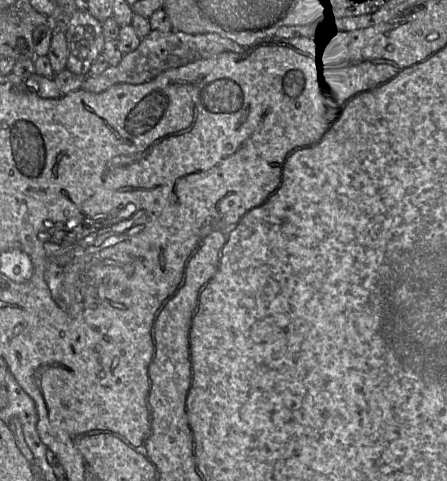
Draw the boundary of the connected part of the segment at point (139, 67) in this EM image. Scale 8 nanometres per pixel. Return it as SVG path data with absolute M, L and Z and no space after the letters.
M152 29L147 36L141 39L136 50L123 55L118 65L110 65L98 76L86 75L81 88L92 93L100 93L118 83L142 84L166 70L178 68L200 59L211 58L222 52L241 53L244 49L236 42L216 33L187 34L173 30L161 32Z

